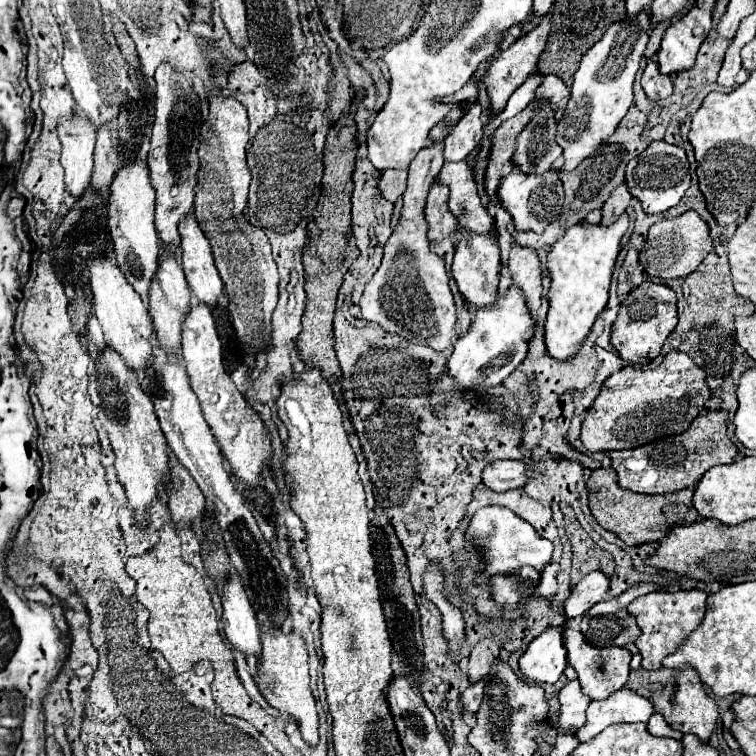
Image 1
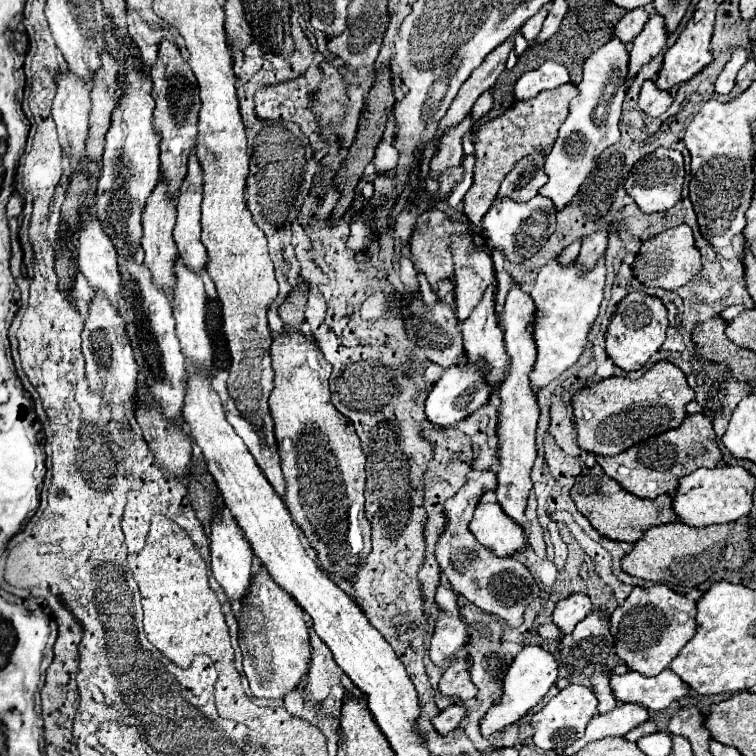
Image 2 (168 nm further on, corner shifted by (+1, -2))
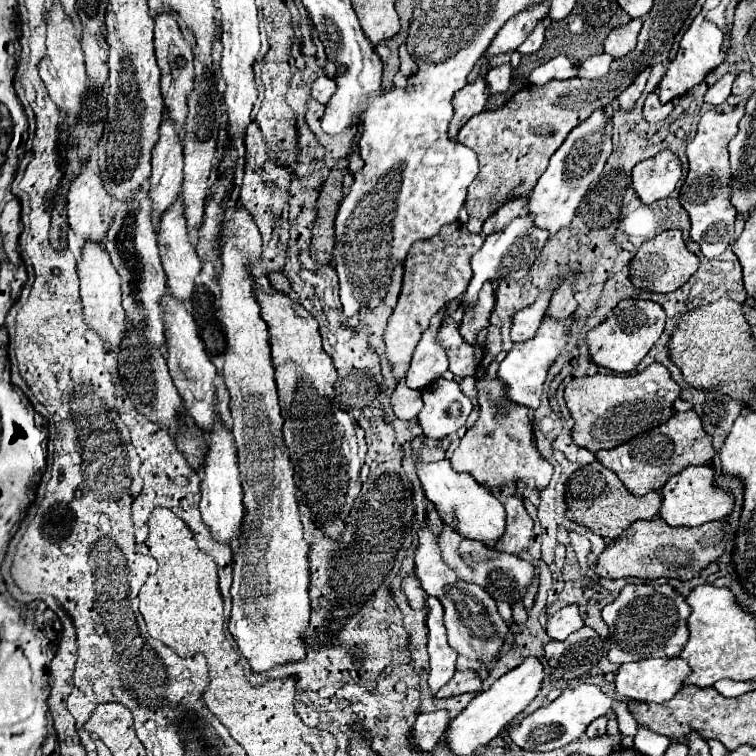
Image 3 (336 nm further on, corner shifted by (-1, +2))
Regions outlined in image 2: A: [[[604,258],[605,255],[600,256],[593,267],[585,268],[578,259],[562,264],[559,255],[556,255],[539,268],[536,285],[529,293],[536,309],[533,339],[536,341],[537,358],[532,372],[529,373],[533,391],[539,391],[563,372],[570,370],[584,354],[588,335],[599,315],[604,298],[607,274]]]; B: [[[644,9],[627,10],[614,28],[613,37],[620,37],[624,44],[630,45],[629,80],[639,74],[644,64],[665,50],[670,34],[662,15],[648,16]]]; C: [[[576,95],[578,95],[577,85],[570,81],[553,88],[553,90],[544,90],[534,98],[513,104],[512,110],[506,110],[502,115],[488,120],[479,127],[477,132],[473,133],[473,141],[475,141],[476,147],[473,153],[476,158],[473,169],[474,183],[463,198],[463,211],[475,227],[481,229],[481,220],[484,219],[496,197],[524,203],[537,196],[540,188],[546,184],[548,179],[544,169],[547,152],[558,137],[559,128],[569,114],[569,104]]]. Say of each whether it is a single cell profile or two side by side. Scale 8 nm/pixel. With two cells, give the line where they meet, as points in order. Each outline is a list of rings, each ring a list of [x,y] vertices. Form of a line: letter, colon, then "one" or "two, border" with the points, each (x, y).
A: one
B: two, border (649, 16), (639, 31), (629, 44)
C: two, border (546, 152), (535, 149), (521, 157), (505, 174), (499, 186), (497, 196)

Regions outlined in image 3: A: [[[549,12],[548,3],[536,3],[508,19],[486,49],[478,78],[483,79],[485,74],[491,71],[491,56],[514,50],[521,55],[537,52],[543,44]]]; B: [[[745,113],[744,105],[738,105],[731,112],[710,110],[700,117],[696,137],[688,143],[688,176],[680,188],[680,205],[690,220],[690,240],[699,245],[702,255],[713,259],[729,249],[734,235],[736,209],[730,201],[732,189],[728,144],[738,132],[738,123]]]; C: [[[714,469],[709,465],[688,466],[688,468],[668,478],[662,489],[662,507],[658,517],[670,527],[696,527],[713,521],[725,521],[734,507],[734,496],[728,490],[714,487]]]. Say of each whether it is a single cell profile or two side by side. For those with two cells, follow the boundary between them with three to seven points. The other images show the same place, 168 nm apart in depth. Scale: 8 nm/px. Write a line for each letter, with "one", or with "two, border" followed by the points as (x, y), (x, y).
A: two, border (546, 20), (542, 19), (517, 49)
B: one
C: one

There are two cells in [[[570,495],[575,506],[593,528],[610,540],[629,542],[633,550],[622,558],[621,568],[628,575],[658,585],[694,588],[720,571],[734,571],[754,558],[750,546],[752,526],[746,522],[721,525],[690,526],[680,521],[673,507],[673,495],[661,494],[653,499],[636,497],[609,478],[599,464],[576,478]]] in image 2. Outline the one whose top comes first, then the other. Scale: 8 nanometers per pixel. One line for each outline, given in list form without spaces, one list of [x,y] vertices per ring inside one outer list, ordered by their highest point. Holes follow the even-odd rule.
[[[599,464],[585,470],[576,478],[570,495],[575,506],[593,528],[610,540],[634,544],[643,539],[648,528],[680,521],[673,507],[673,495],[661,494],[653,499],[636,497],[609,478]]]
[[[682,521],[648,528],[643,539],[633,544],[633,550],[622,558],[621,568],[628,575],[652,581],[658,585],[694,588],[720,571],[734,571],[754,558],[750,546],[752,526],[746,522],[721,525],[690,526]]]

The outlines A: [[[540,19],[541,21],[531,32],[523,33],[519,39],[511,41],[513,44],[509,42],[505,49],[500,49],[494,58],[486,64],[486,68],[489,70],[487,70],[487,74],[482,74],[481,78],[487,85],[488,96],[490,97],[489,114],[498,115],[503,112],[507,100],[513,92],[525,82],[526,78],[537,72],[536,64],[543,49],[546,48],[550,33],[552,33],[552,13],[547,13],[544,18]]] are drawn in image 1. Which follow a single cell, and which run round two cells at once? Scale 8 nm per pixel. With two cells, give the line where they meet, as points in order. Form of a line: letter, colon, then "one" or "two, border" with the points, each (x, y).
A: one

